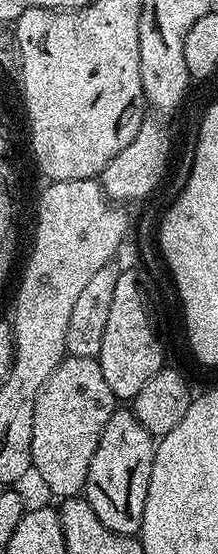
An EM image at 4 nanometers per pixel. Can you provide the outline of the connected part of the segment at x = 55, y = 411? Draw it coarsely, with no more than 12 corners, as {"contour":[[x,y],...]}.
{"contour":[[64,357],[33,408],[31,464],[84,493],[116,409],[98,358]]}

